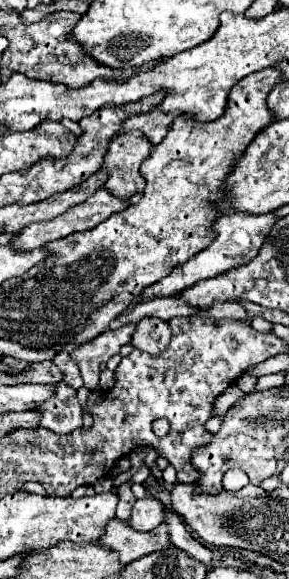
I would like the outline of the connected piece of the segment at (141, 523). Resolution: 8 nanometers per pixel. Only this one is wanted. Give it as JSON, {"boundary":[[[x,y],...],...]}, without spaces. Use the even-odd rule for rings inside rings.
{"boundary":[[[145,497],[137,499],[133,505],[133,513],[129,519],[129,525],[135,531],[153,531],[165,521],[165,505],[159,499]]]}

